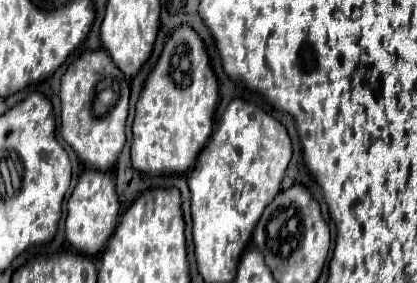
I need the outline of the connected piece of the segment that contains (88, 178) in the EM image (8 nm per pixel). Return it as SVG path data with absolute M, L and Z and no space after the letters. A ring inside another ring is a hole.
M84 169L68 199L68 217L66 217L68 243L84 255L96 255L98 251L104 249L106 241L110 239L118 223L118 215L120 215L120 201L116 195L114 175L96 169Z

